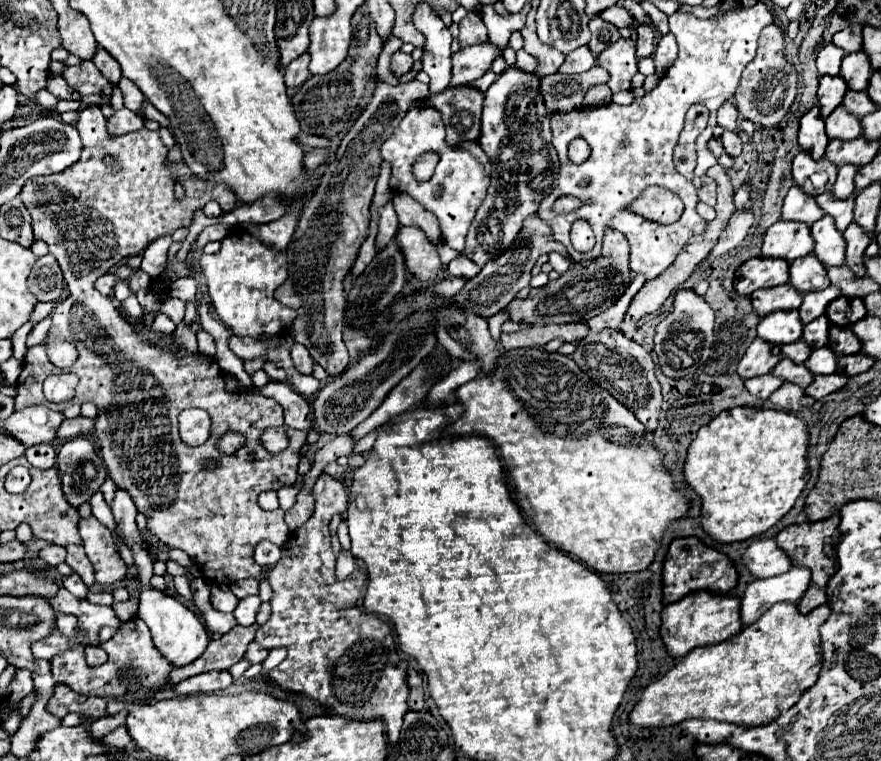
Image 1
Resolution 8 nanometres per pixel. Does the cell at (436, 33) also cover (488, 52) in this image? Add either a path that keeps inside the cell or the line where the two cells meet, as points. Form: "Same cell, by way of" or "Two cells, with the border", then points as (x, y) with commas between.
Two cells, with the border (451, 86), (453, 71), (453, 63), (451, 58), (453, 54)

